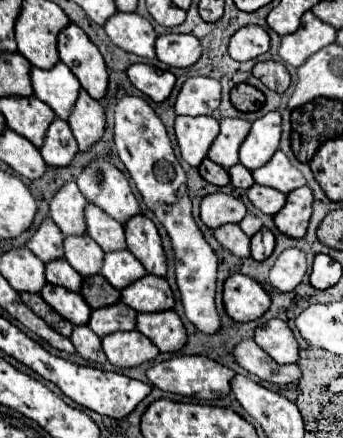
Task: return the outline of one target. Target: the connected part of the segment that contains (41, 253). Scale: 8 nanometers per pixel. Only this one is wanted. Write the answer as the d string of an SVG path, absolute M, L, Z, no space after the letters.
M46 216L42 220L42 224L38 226L38 230L34 232L34 236L28 240L26 248L32 250L42 262L50 262L50 260L62 256L62 240L64 240L62 232Z

